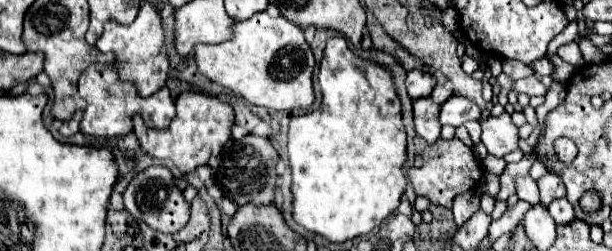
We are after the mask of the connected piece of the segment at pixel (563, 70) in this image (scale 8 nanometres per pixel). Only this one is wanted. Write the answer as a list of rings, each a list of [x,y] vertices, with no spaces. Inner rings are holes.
[[[557,54],[550,56],[549,60],[555,65],[555,70],[552,73],[555,81],[567,82],[576,71],[574,66],[564,62]]]

